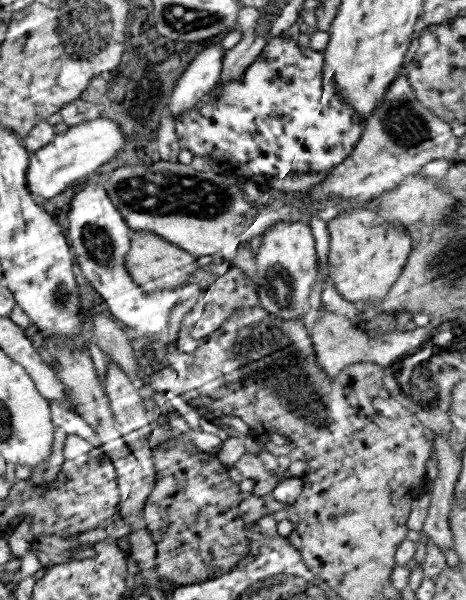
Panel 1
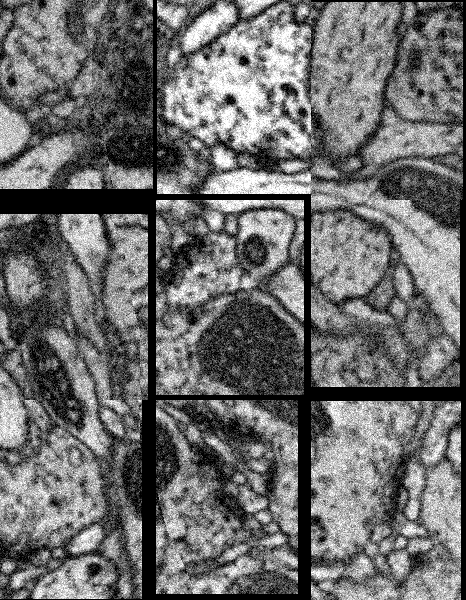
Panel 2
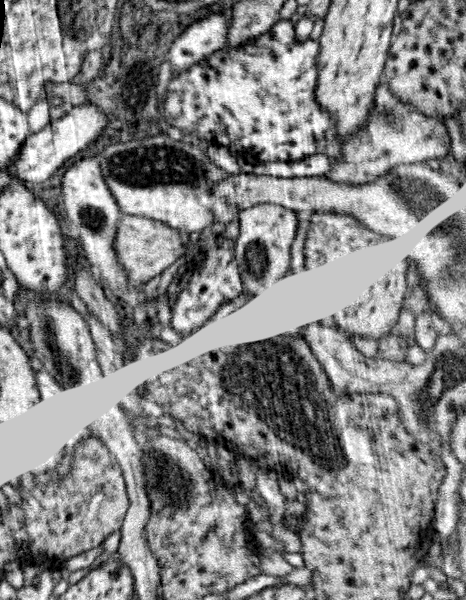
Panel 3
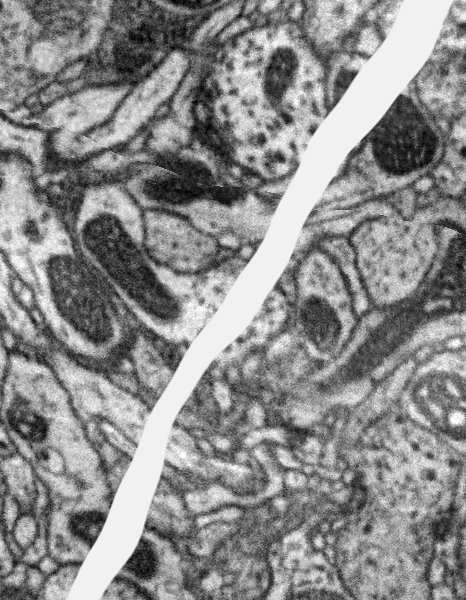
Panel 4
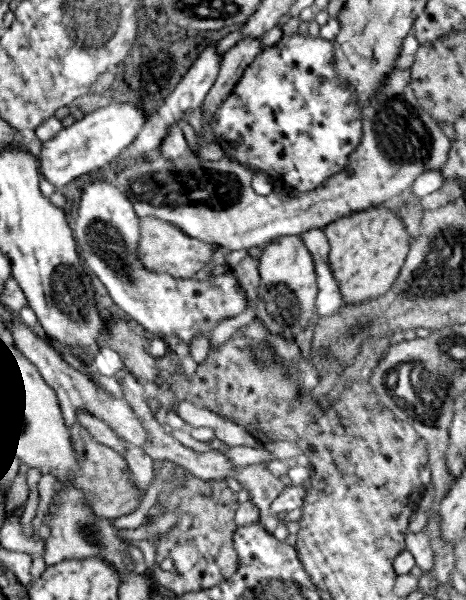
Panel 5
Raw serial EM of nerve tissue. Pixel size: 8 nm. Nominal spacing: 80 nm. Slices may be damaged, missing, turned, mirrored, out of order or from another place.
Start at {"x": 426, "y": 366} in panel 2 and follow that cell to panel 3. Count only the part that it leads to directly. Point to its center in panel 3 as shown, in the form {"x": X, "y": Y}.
{"x": 465, "y": 441}

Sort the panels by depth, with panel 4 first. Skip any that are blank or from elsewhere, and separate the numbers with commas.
4, 5, 1, 3, 2

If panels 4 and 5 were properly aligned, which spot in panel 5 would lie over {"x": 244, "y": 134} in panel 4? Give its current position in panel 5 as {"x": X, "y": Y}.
{"x": 276, "y": 148}

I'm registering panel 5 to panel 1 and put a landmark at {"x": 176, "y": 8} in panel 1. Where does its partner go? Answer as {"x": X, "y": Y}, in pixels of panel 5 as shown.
{"x": 180, "y": 0}

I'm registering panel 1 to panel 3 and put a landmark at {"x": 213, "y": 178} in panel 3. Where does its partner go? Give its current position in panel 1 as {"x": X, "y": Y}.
{"x": 220, "y": 205}

